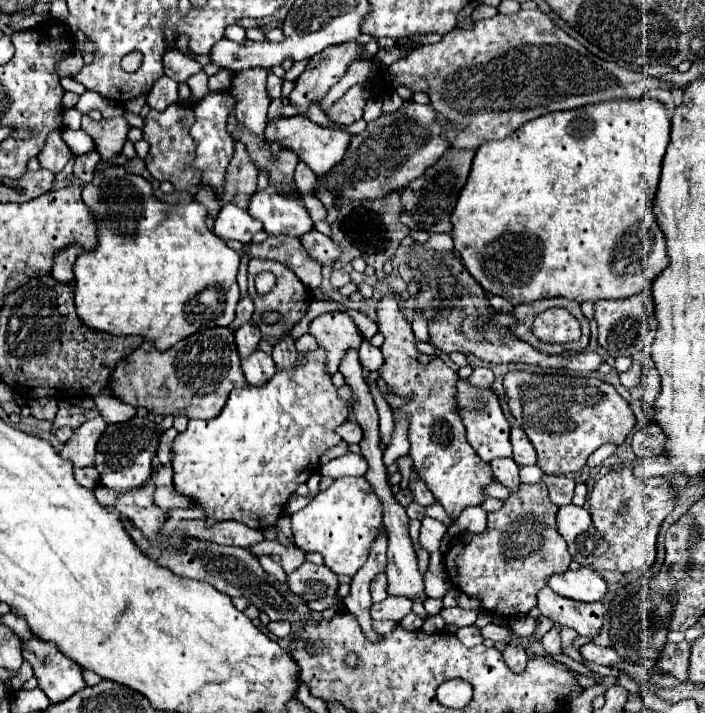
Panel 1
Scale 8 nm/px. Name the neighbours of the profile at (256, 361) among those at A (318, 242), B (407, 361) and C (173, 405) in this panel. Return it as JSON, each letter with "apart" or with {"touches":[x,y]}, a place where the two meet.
{"A":"apart","B":"apart","C":{"touches":[243,372]}}

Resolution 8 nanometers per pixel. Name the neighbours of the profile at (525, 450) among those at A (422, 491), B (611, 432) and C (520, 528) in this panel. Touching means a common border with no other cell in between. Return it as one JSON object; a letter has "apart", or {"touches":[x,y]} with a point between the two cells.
{"A":"apart","B":{"touches":[531,443]},"C":"apart"}

